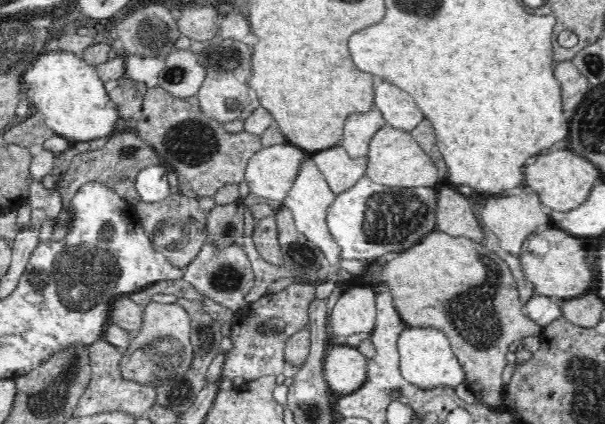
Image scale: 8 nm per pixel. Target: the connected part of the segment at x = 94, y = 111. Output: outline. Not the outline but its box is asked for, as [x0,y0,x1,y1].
[20,47,120,144]

